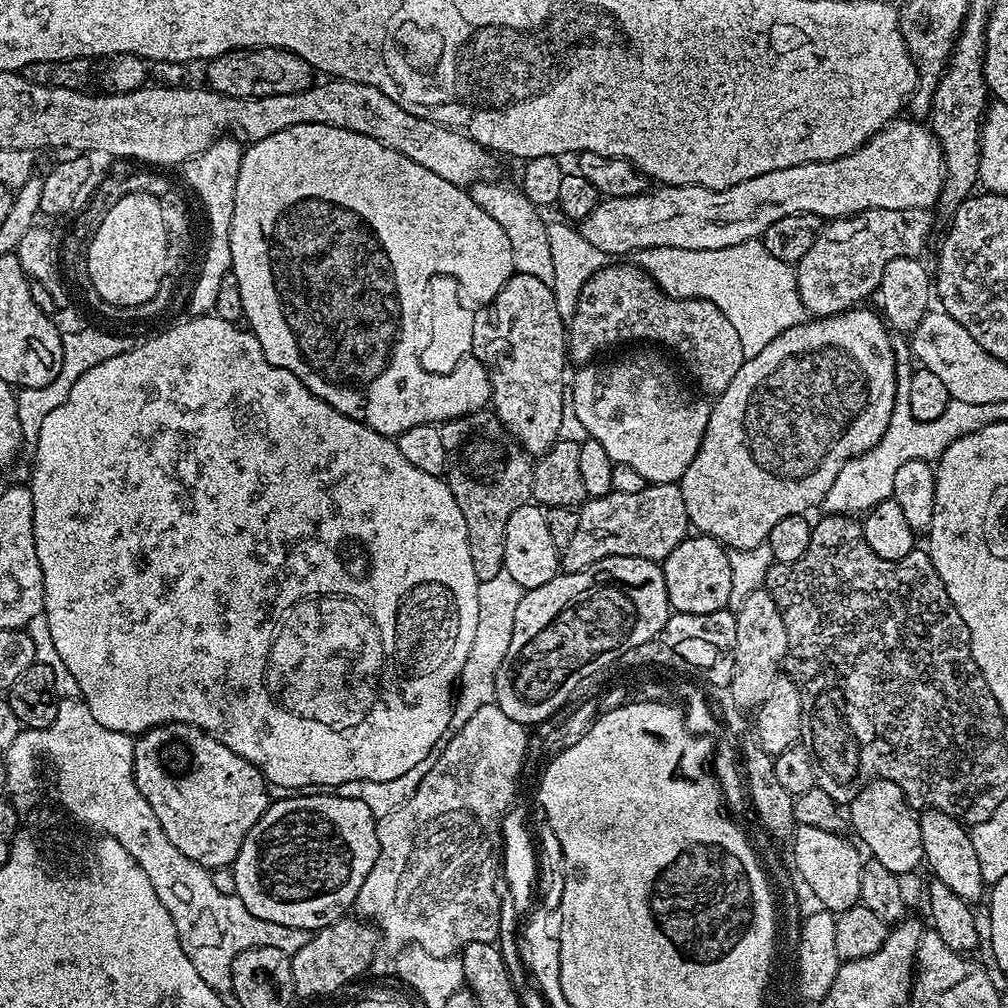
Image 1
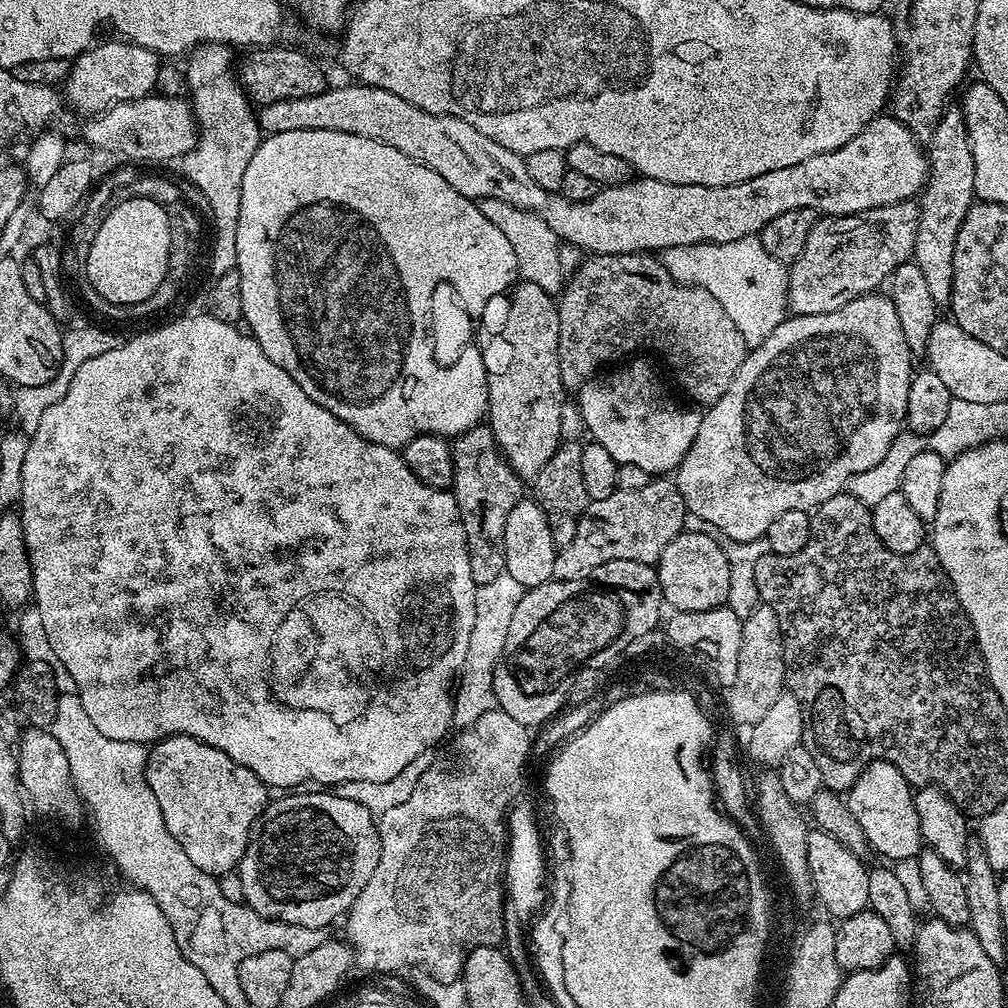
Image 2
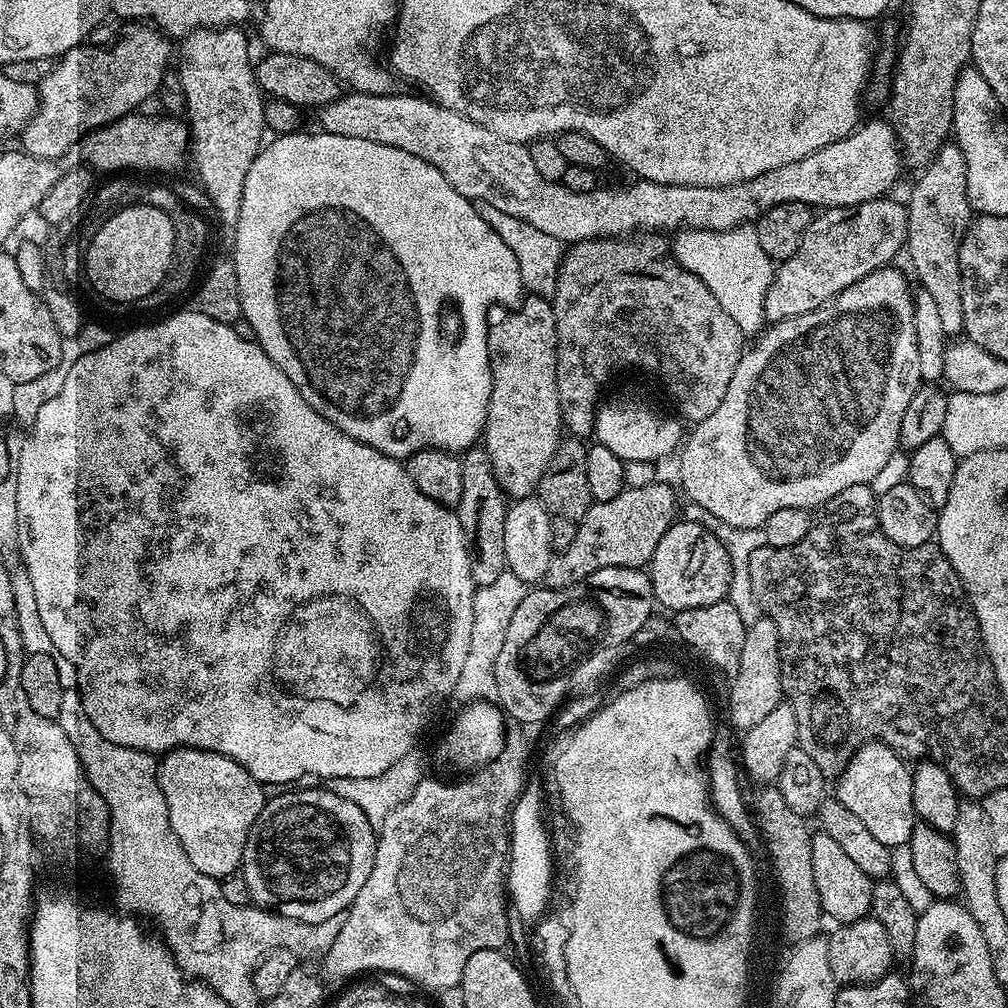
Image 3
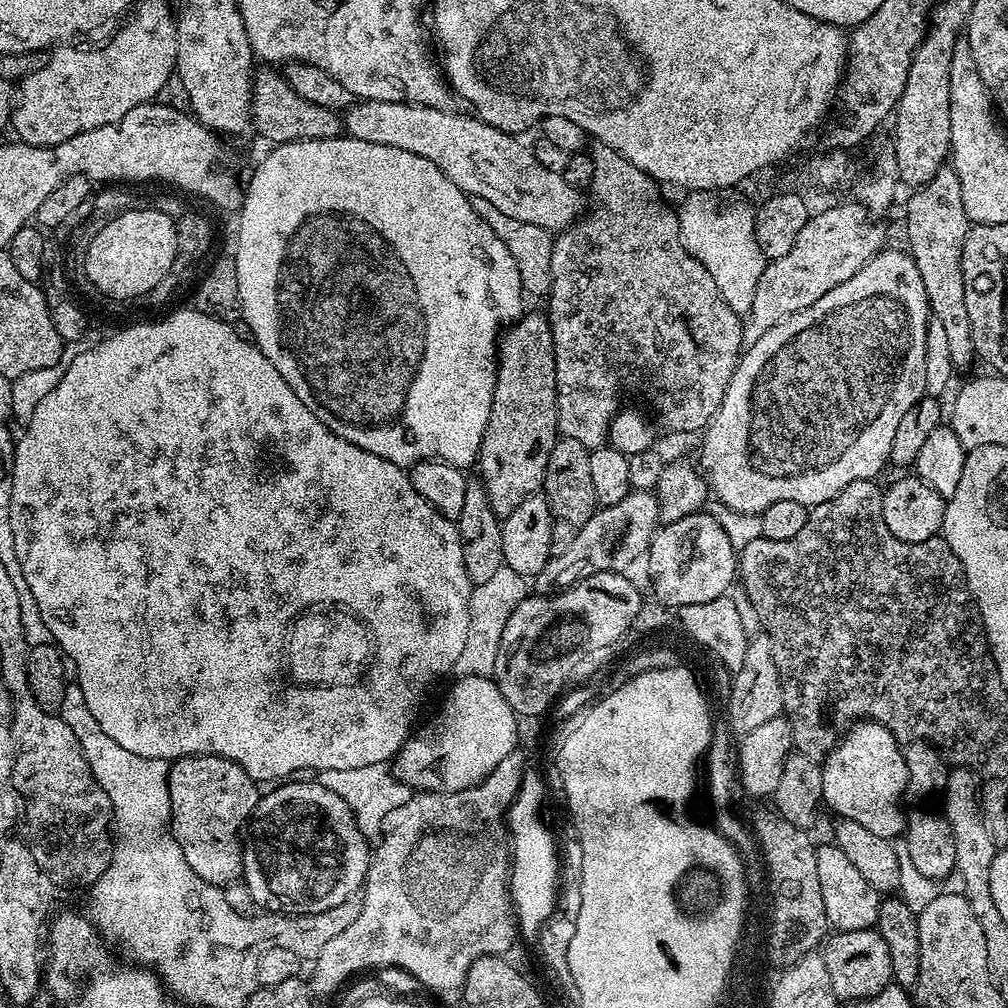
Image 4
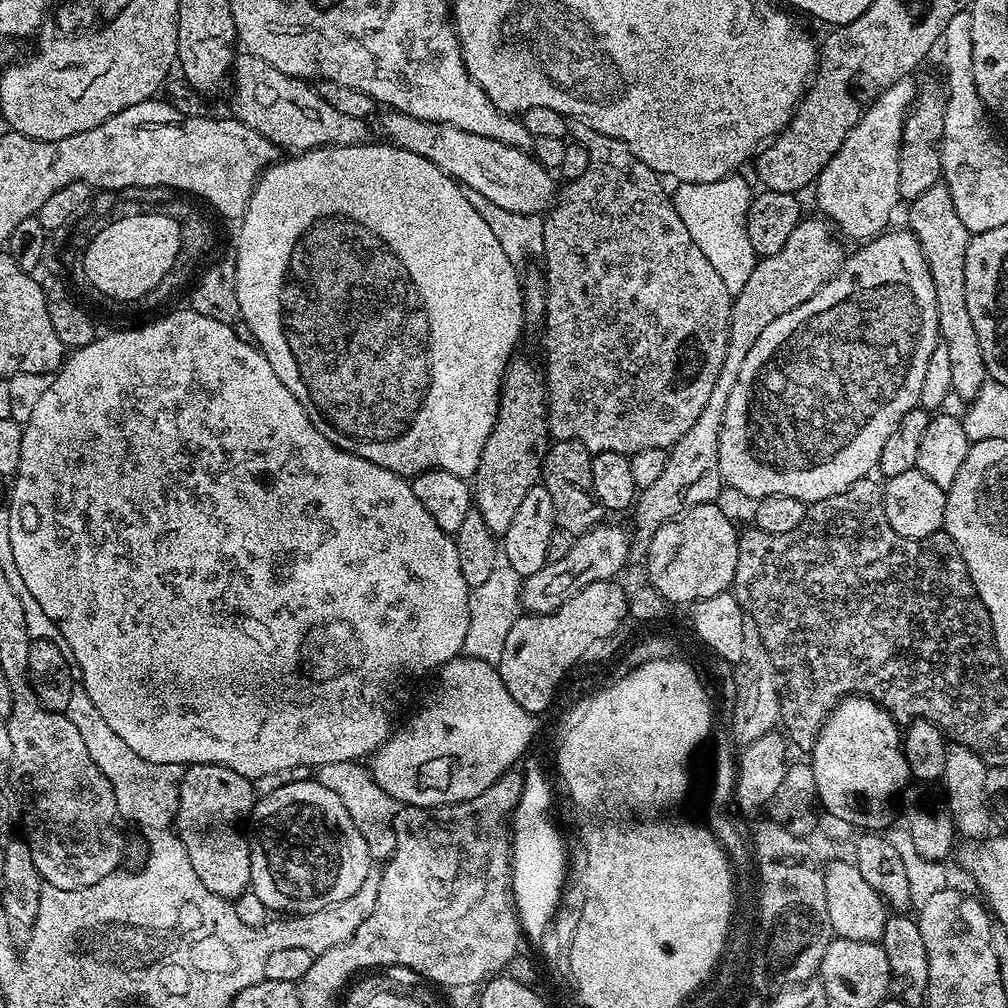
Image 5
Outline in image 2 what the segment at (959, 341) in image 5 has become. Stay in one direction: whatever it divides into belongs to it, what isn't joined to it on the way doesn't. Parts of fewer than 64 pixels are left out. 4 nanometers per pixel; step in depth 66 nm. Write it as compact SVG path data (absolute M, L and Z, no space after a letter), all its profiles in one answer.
M949 106L942 114L938 126L934 126L932 139L927 141L926 155L928 157L928 181L918 197L920 205L920 217L918 218L918 230L914 234L914 250L912 260L922 270L926 277L926 283L937 306L948 306L952 302L954 290L954 242L958 238L958 230L962 226L962 218L966 218L966 210L976 200L974 190L974 150L970 150L970 138L966 130L964 113L959 107Z

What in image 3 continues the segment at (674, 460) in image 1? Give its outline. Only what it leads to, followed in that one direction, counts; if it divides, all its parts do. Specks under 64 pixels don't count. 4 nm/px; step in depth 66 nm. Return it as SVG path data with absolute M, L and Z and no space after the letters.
M636 400L604 402L596 410L594 436L602 446L606 446L606 450L614 450L620 460L660 462L663 456L670 455L672 451L673 455L681 447L686 432L686 428L683 428L685 425L675 415L672 416L663 416Z

